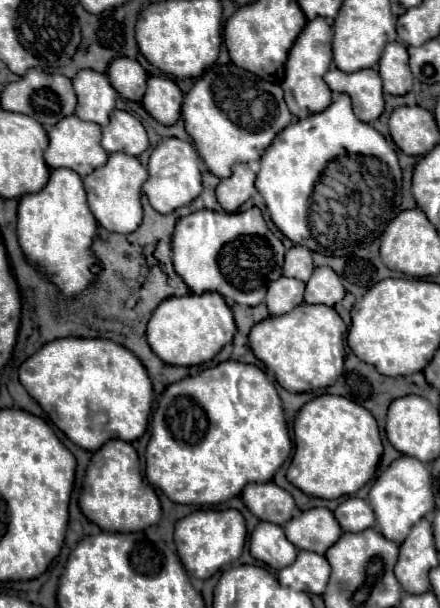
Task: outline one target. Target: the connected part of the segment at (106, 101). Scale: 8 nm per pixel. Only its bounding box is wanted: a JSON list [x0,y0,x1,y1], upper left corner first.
[73,70,117,126]

